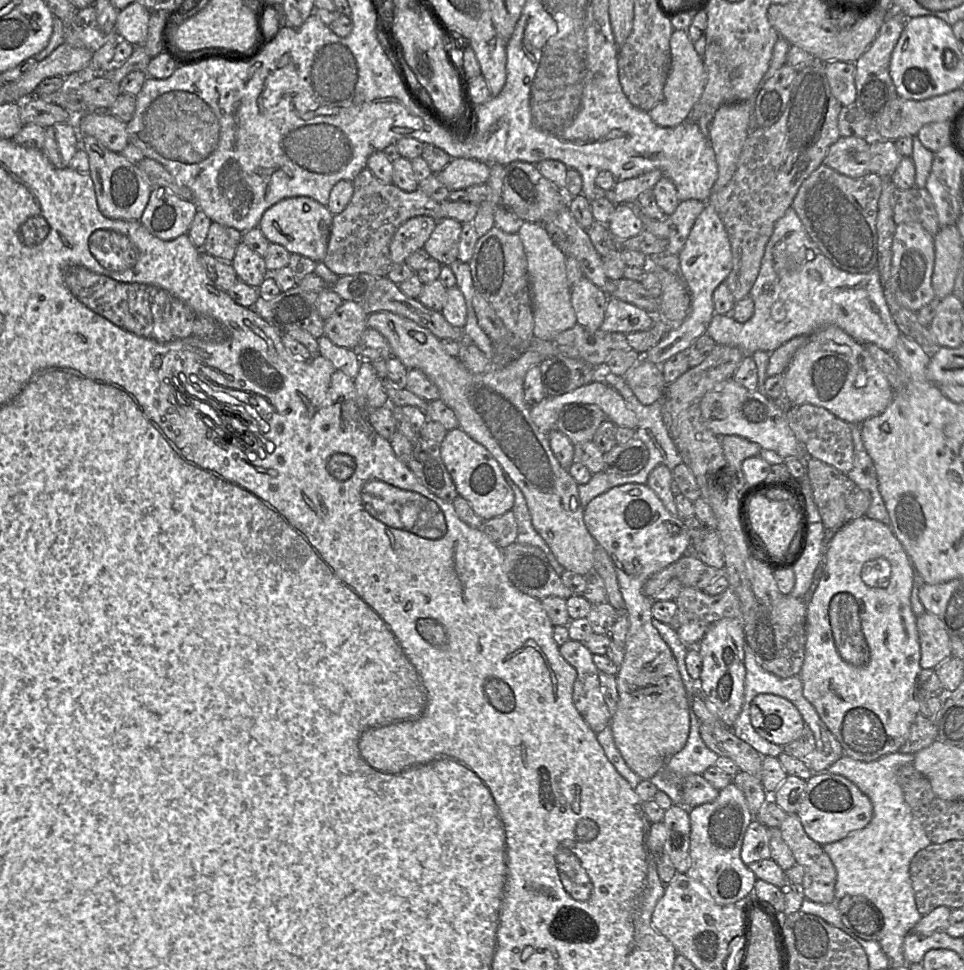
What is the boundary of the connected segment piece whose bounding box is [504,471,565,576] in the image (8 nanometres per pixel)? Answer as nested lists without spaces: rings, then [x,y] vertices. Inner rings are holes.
[[[505,471],[504,478],[514,493],[514,503],[511,511],[513,512],[517,523],[517,537],[515,542],[540,548],[545,554],[549,564],[560,576],[565,569],[558,563],[547,543],[534,529],[522,491]]]

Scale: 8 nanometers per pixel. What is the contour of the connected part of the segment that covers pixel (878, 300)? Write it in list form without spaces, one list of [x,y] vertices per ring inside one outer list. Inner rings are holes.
[[[791,207],[786,211],[784,216],[777,220],[777,222],[775,223],[773,233],[765,247],[765,253],[761,262],[759,274],[749,292],[748,297],[750,297],[754,303],[754,313],[747,322],[742,324],[735,321],[731,315],[714,314],[705,334],[710,336],[716,342],[716,344],[736,347],[743,353],[744,356],[751,356],[753,358],[758,370],[758,388],[756,391],[760,392],[763,395],[765,395],[763,385],[765,383],[765,380],[768,378],[766,375],[766,370],[770,359],[770,353],[796,336],[809,336],[825,326],[834,325],[841,328],[844,332],[846,332],[850,337],[852,337],[859,343],[873,343],[881,349],[893,354],[897,344],[897,340],[901,335],[901,331],[895,323],[887,305],[884,290],[881,285],[880,274],[877,270],[877,267],[868,273],[859,274],[849,273],[837,268],[810,240],[799,216]]]

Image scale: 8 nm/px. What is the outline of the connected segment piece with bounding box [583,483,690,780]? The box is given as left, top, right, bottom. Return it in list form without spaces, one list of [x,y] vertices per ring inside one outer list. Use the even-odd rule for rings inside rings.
[[[626,483],[594,497],[584,507],[583,520],[588,532],[612,561],[629,620],[624,659],[615,675],[618,704],[609,726],[615,745],[627,766],[642,780],[649,780],[671,756],[684,748],[690,731],[690,700],[669,646],[652,625],[653,600],[644,594],[643,586],[650,576],[688,553],[689,534],[682,520],[673,516],[646,484]]]

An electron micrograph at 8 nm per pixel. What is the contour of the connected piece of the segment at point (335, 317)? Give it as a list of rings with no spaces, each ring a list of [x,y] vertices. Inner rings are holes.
[[[343,301],[325,320],[324,335],[336,346],[355,349],[368,327],[368,316],[362,304]]]

